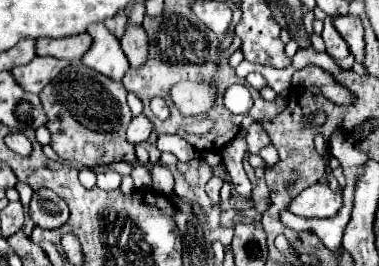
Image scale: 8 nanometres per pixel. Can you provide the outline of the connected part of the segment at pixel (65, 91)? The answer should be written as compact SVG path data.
M78 63L68 65L60 75L40 91L40 101L46 111L46 127L52 135L50 147L68 161L78 161L88 169L108 165L112 161L134 163L134 145L126 139L132 113L126 103L126 87L106 75Z

